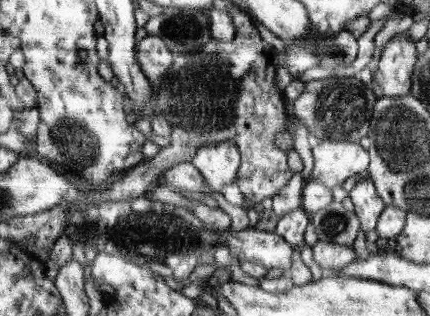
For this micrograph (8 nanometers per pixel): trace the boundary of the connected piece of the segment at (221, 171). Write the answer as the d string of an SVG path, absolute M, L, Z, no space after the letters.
M227 141L197 149L190 163L199 169L204 181L213 191L222 192L224 186L233 184L236 180L241 162L237 145L233 141Z

